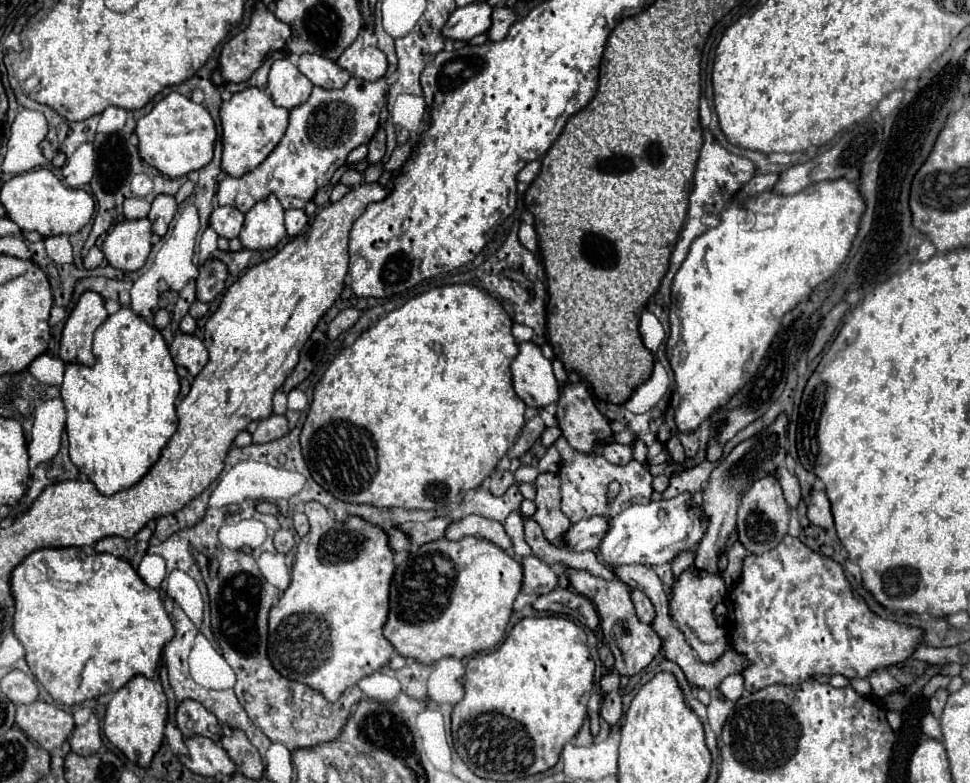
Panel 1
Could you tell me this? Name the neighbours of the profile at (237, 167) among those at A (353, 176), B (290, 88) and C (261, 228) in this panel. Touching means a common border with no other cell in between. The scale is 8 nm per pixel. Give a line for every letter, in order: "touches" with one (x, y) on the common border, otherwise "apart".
A: apart
B: touches (273, 100)
C: apart

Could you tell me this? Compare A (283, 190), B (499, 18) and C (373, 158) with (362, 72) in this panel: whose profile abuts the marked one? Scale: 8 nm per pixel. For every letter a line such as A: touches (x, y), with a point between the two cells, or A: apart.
A: touches (367, 80)
B: apart
C: apart

